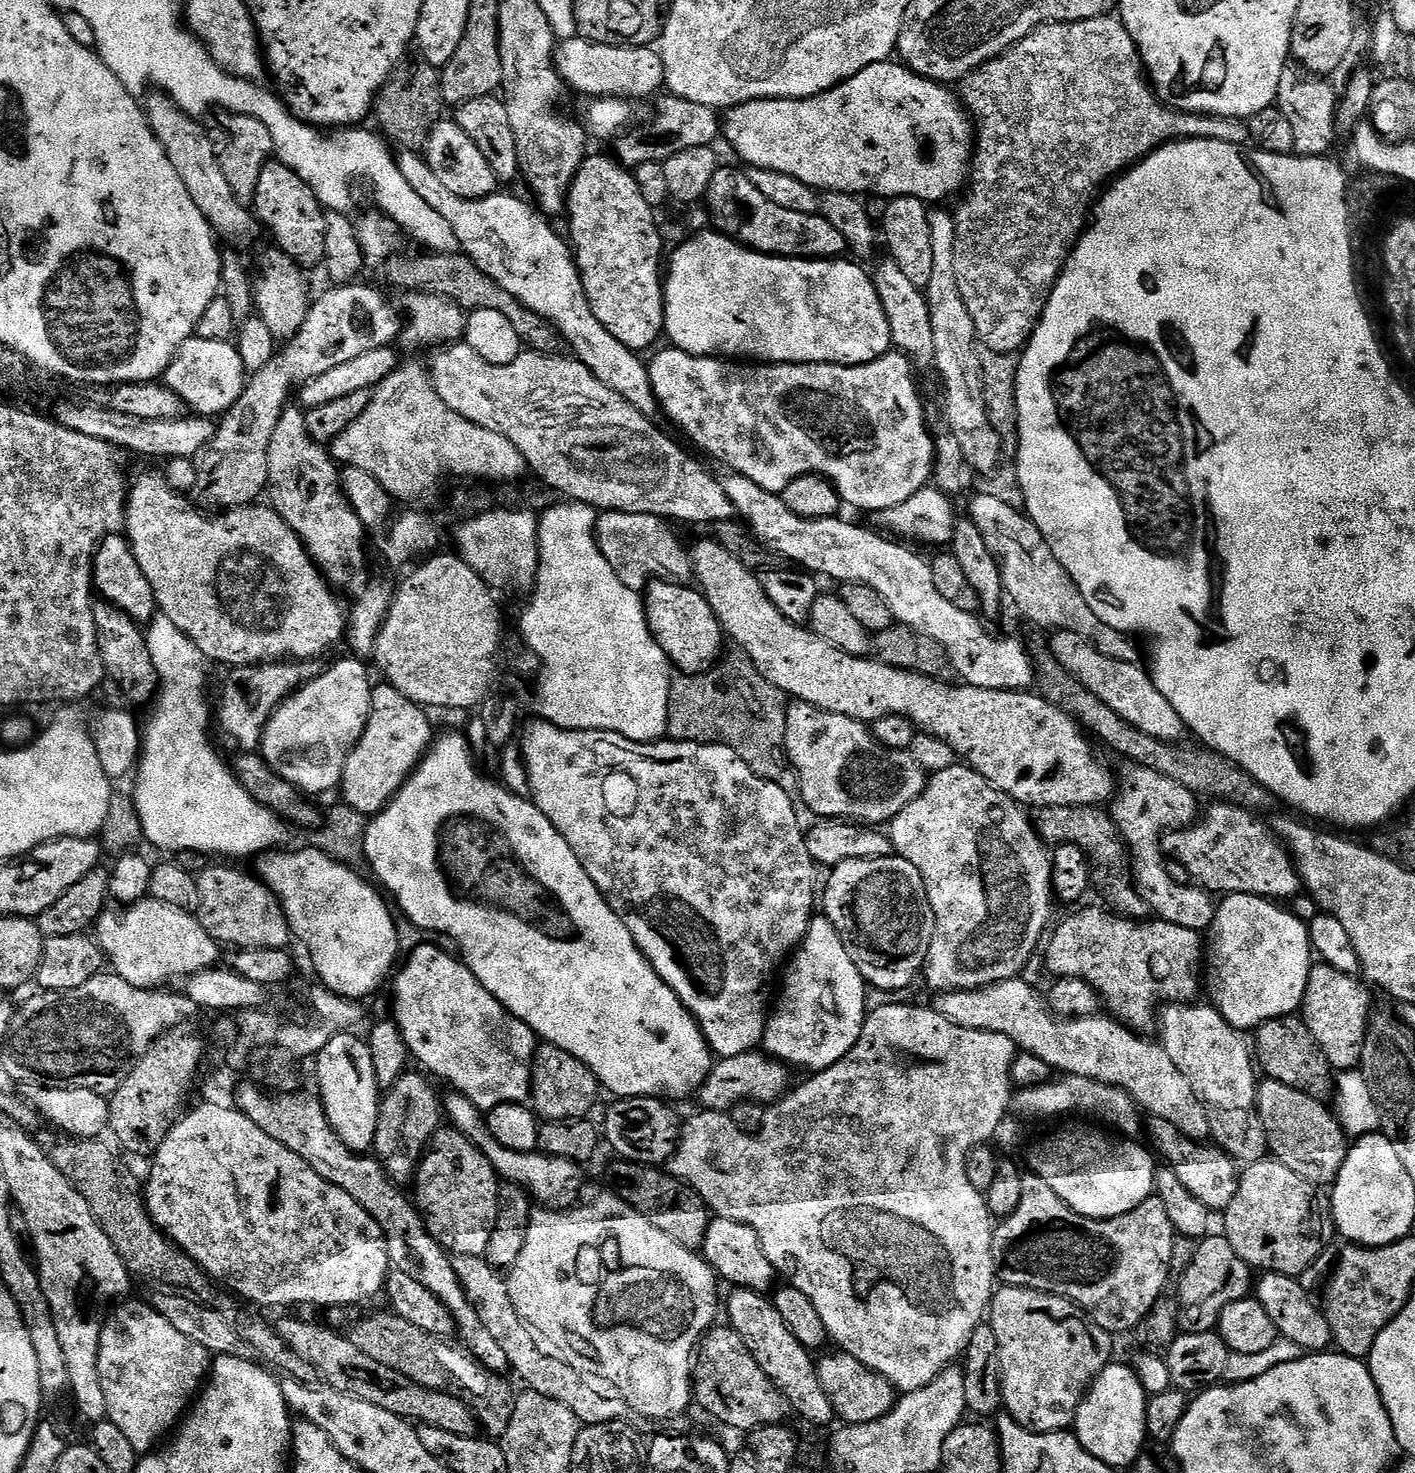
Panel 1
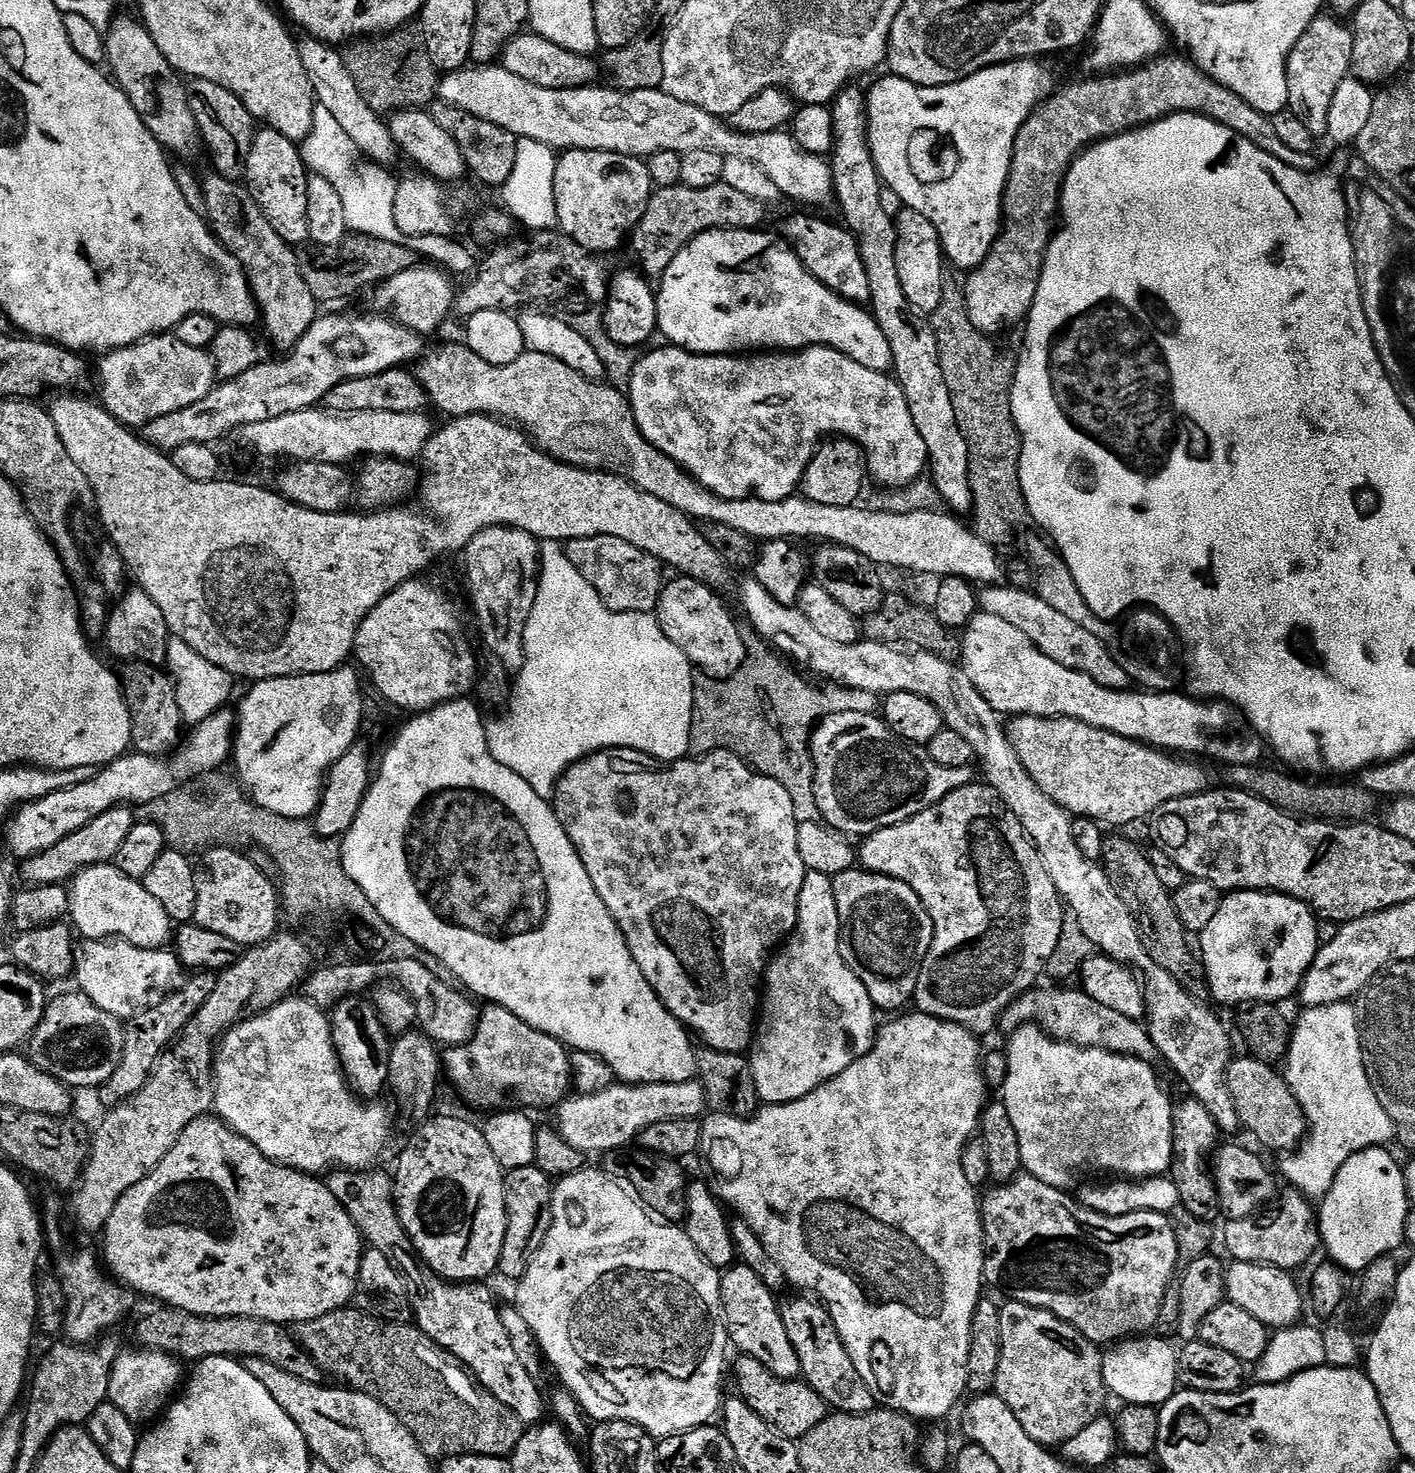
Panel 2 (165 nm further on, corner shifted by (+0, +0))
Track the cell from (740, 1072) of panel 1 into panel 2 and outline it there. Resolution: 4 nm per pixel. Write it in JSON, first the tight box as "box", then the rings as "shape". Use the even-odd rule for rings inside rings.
{"box":[556,1078,705,1154],"shape":[[[694,1078],[680,1083],[614,1082],[606,1090],[596,1091],[594,1094],[572,1094],[565,1097],[556,1108],[556,1128],[565,1142],[580,1153],[603,1154],[627,1147],[646,1126],[668,1120],[697,1119],[705,1110],[703,1083]]]}

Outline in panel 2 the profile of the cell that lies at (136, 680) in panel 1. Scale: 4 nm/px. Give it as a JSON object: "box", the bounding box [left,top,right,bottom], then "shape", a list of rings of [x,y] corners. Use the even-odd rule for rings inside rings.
{"box":[122,662,186,757],"shape":[[[128,662],[123,668],[122,687],[124,700],[130,710],[132,748],[147,756],[167,757],[173,751],[170,742],[177,745],[181,743],[180,727],[186,720],[186,713],[178,706],[176,684],[167,671],[161,670],[155,664]]]}

